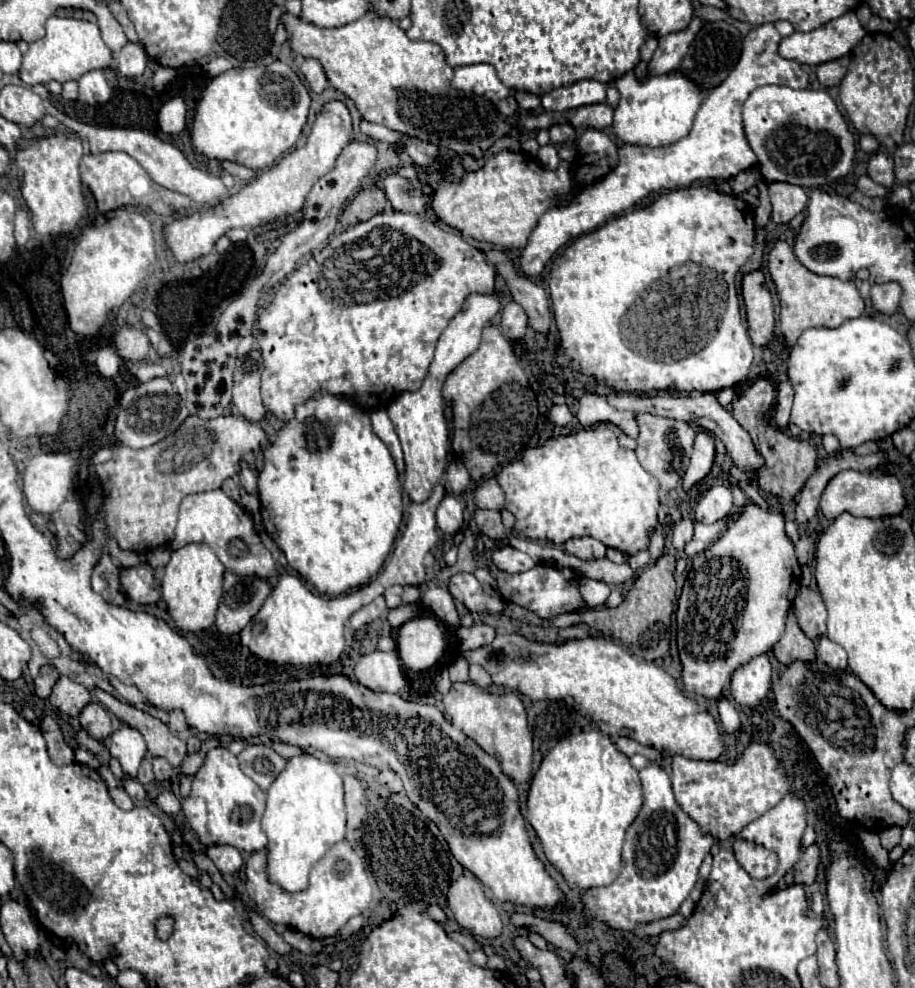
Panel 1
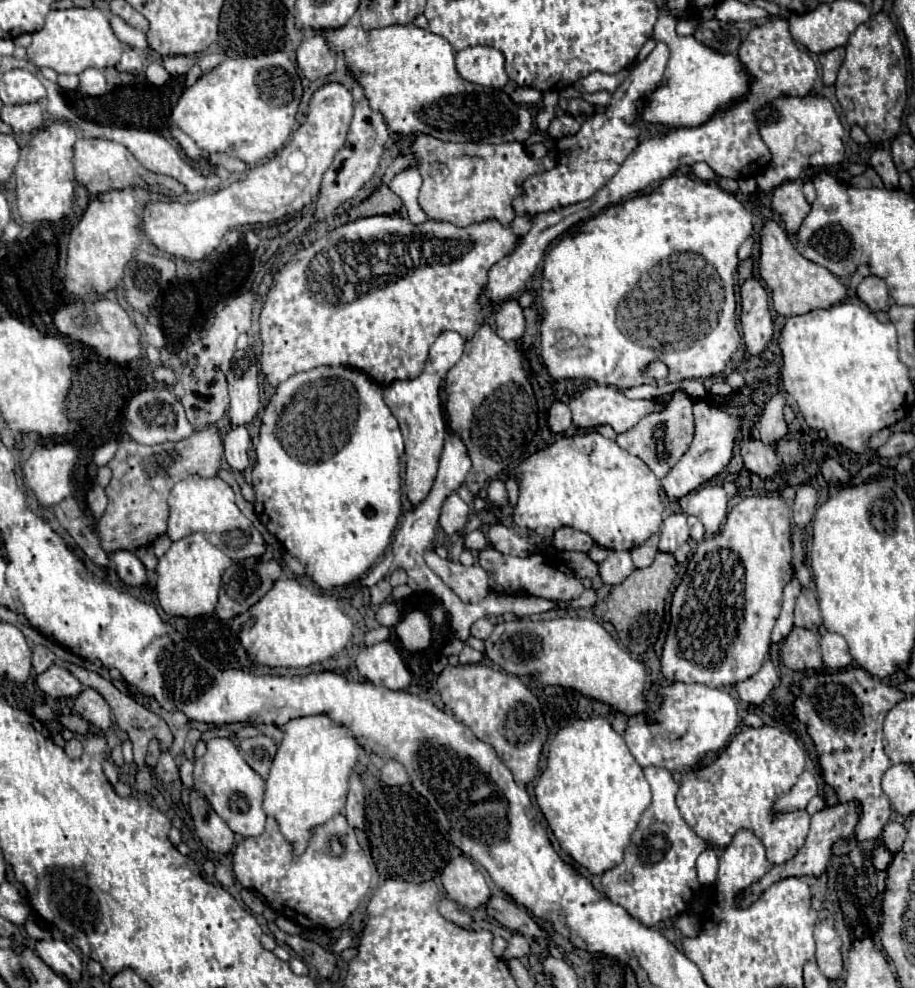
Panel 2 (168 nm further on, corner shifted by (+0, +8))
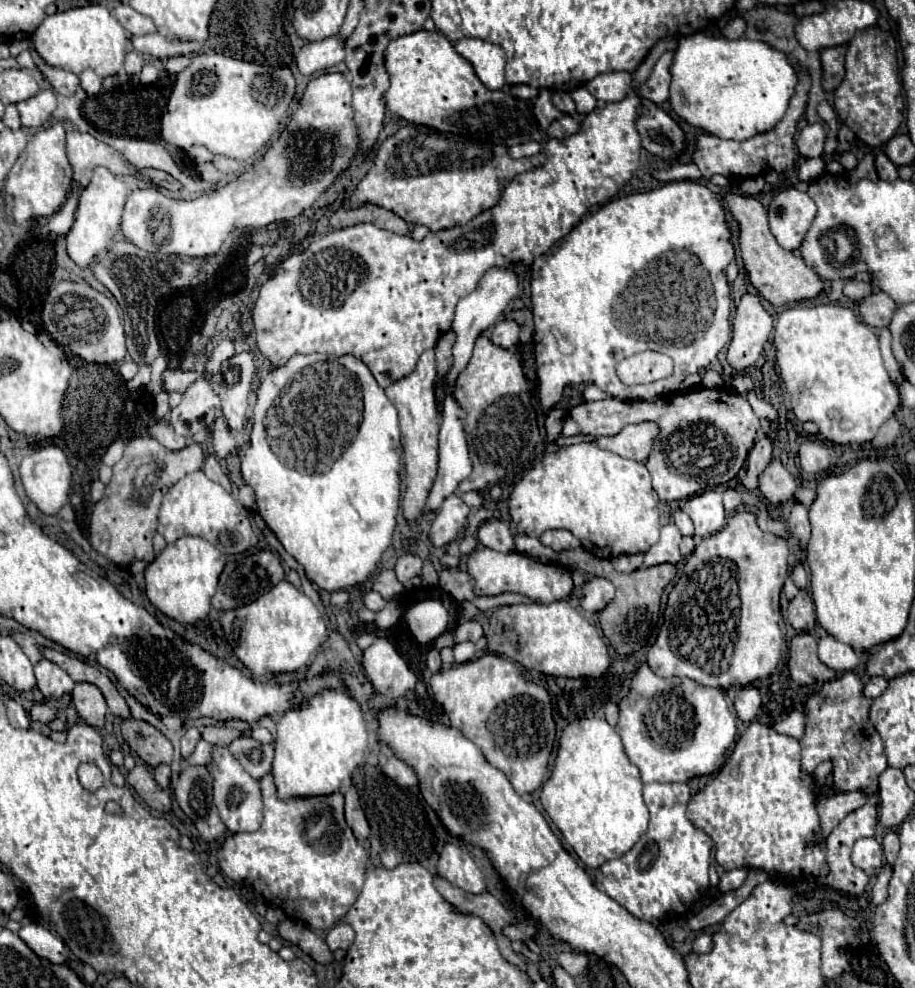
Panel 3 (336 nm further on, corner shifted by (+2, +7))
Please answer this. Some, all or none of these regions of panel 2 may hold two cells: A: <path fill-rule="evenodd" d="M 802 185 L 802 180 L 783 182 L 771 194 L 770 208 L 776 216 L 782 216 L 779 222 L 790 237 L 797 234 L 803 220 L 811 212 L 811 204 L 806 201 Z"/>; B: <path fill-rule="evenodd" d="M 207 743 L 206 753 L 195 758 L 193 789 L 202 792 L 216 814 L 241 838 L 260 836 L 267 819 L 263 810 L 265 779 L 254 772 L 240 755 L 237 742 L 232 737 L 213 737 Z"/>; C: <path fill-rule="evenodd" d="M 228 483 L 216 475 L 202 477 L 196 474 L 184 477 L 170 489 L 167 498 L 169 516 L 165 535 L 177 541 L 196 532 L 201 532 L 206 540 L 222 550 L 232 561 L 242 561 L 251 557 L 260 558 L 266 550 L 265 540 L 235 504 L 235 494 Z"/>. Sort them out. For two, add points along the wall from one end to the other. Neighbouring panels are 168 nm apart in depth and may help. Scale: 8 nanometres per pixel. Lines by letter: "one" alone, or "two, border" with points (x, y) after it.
A: one
B: one
C: one

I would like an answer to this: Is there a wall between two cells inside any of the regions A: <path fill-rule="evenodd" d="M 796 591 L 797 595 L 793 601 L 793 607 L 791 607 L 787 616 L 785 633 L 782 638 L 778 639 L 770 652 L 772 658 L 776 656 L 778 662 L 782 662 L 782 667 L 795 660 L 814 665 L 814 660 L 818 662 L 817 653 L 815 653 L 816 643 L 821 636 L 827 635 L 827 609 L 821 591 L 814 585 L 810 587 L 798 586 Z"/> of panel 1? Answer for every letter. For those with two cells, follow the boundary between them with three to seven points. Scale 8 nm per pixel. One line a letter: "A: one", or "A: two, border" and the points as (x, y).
A: two, border (793, 606), (800, 629), (815, 644)

